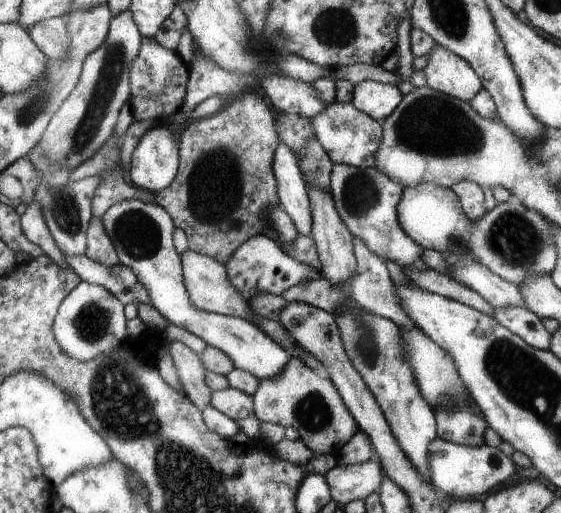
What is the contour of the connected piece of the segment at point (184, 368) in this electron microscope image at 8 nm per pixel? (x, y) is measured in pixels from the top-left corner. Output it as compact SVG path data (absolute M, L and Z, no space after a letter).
M171 342L169 344L169 354L173 358L177 378L181 384L181 394L187 396L201 412L211 404L211 388L205 384L205 366L201 358L187 348L183 342Z

